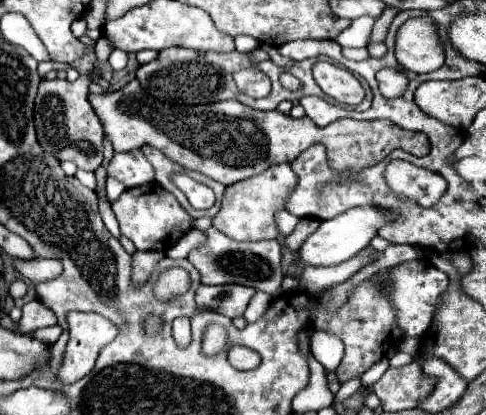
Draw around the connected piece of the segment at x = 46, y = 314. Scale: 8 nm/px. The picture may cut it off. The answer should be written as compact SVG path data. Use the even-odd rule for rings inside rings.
M33 300L33 302L25 304L25 314L19 320L17 330L31 334L31 332L35 332L39 328L53 326L53 324L57 324L57 316L49 308L43 308L43 304L39 300Z

